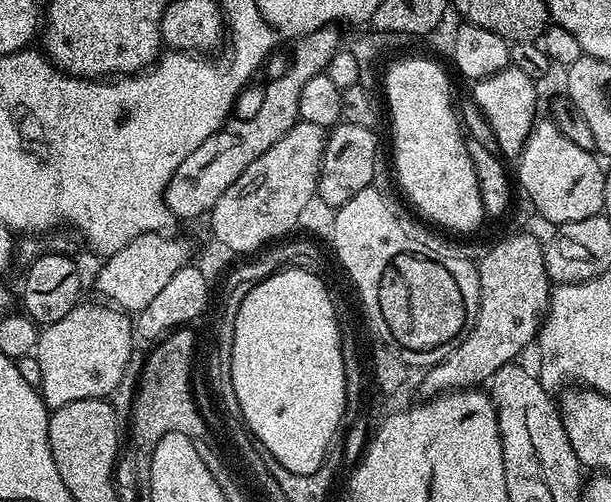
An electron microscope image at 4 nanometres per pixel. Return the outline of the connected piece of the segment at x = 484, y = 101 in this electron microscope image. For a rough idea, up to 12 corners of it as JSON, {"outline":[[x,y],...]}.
{"outline":[[509,67],[475,82],[504,159],[519,158],[538,120],[537,82]]}

